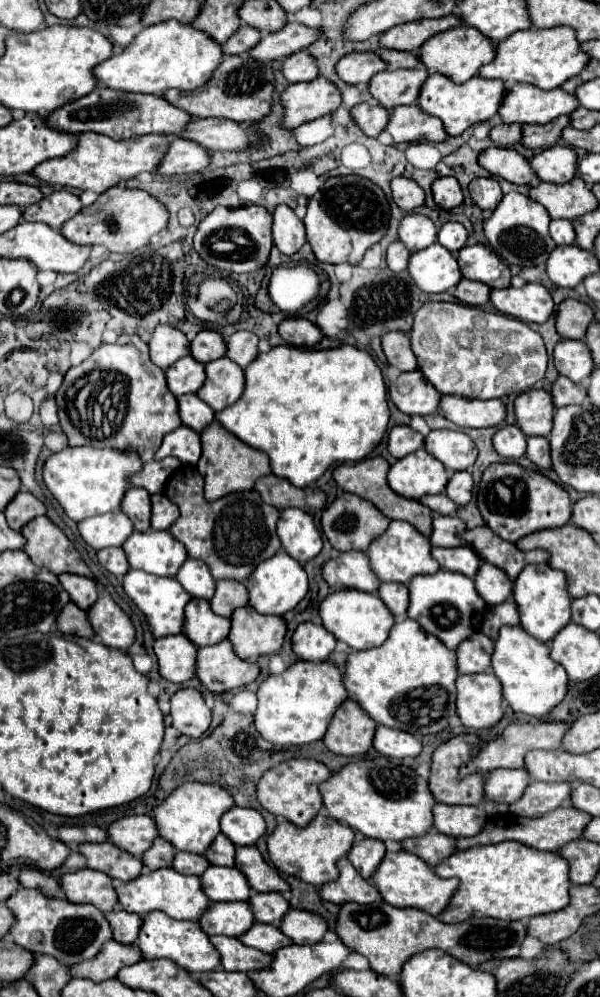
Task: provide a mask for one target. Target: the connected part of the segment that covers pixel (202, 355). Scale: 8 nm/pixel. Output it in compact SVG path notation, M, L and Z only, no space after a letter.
M203 329L191 341L189 351L191 351L193 359L197 359L197 361L203 359L201 363L209 363L209 359L215 361L215 359L225 355L225 341L223 341L223 337L217 331Z

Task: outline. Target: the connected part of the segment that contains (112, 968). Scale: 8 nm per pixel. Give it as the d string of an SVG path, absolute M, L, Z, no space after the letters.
M109 941L93 961L79 963L79 967L71 967L71 975L85 979L91 977L93 981L105 981L117 977L117 971L137 961L141 961L141 949L137 945L123 945L117 941Z

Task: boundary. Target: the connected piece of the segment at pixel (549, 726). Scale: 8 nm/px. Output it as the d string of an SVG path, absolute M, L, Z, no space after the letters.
M551 721L551 723L537 723L537 725L509 725L501 737L497 737L495 741L487 743L479 755L475 759L471 759L471 763L467 763L465 767L461 767L459 775L465 777L467 773L473 773L473 771L481 771L481 773L489 773L493 769L499 769L499 767L505 767L505 769L521 769L525 767L525 755L527 751L531 749L559 749L561 747L561 741L563 741L563 735L567 733L569 725L563 723L563 721Z

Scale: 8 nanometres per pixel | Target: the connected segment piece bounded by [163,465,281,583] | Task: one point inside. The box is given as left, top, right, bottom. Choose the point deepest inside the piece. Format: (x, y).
(231, 536)

